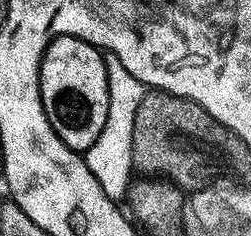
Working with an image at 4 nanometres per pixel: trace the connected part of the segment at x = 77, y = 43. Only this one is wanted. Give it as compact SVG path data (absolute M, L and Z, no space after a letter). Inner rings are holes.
M59 36L50 40L41 60L41 101L55 134L63 138L65 145L82 154L88 151L107 122L108 80L102 49L93 47L88 39L80 36Z

